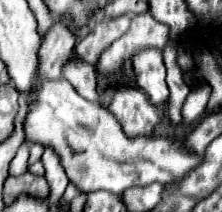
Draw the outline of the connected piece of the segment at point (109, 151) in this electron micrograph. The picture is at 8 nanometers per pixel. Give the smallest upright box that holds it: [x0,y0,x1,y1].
[26,82,202,196]

